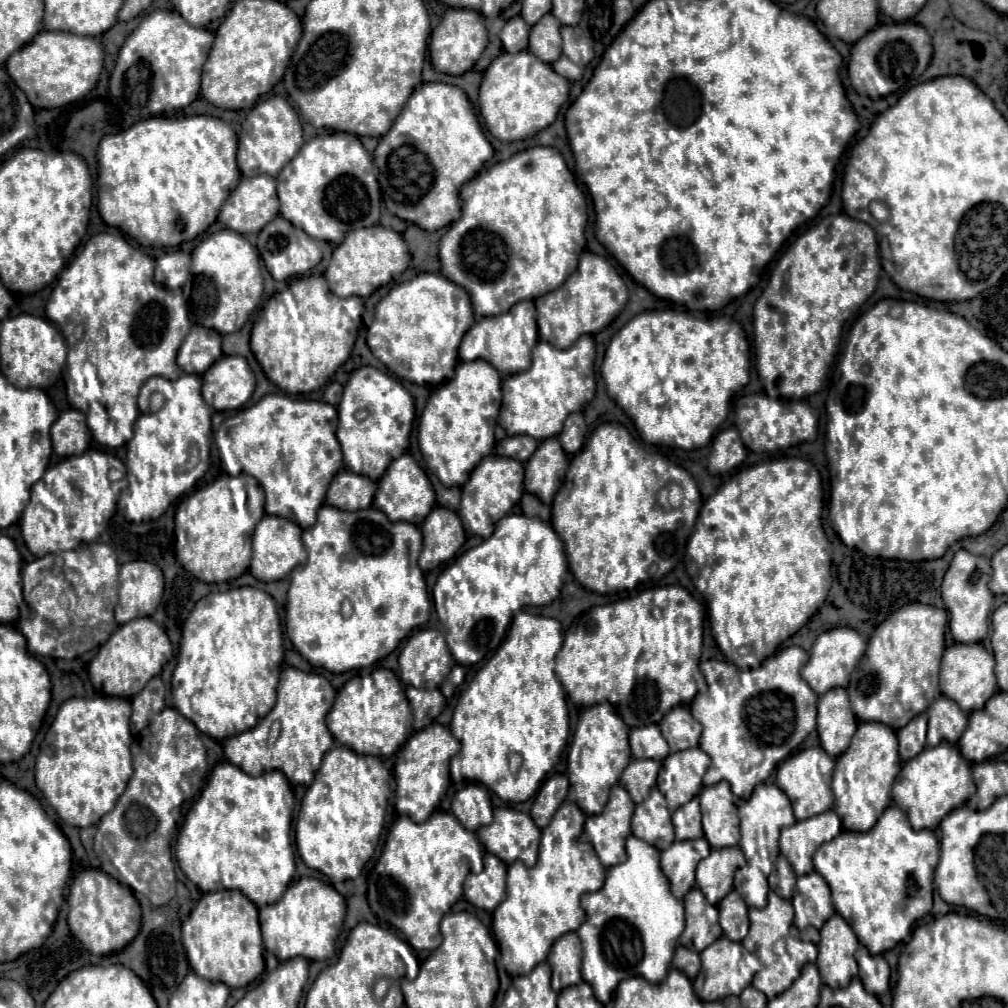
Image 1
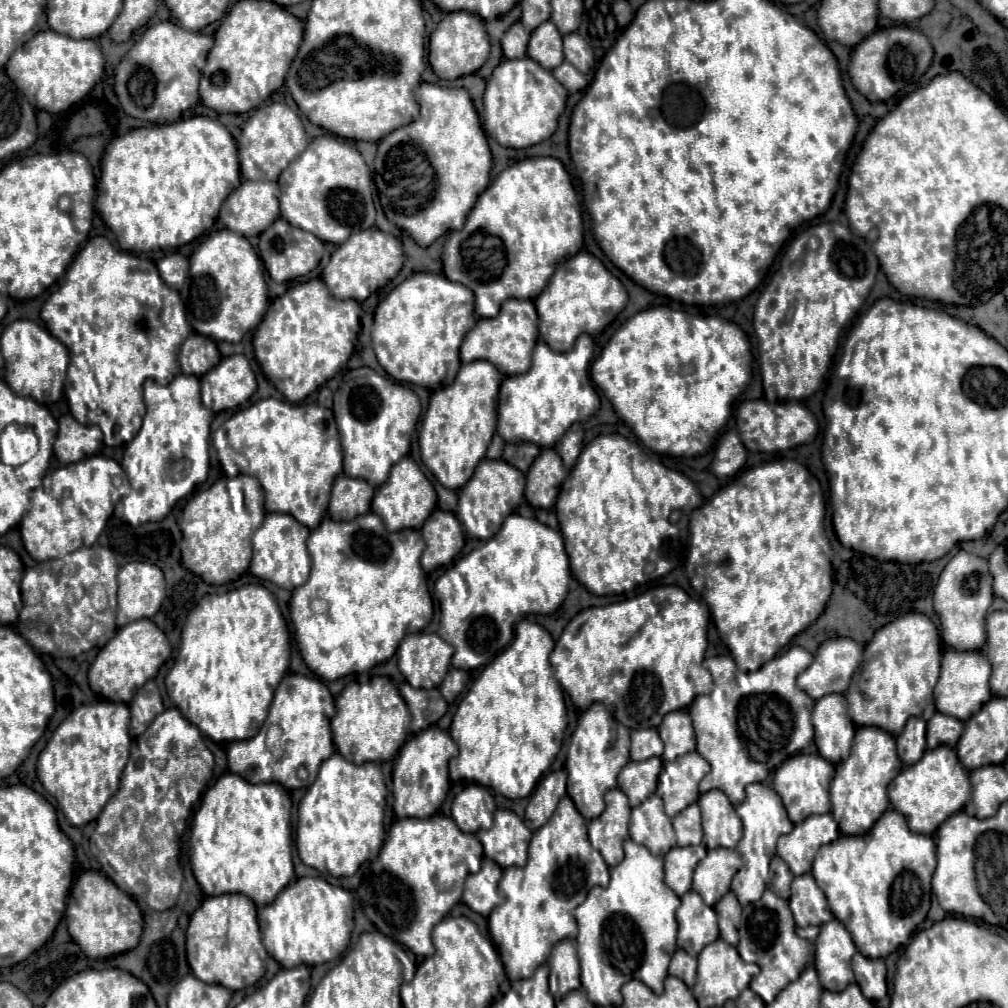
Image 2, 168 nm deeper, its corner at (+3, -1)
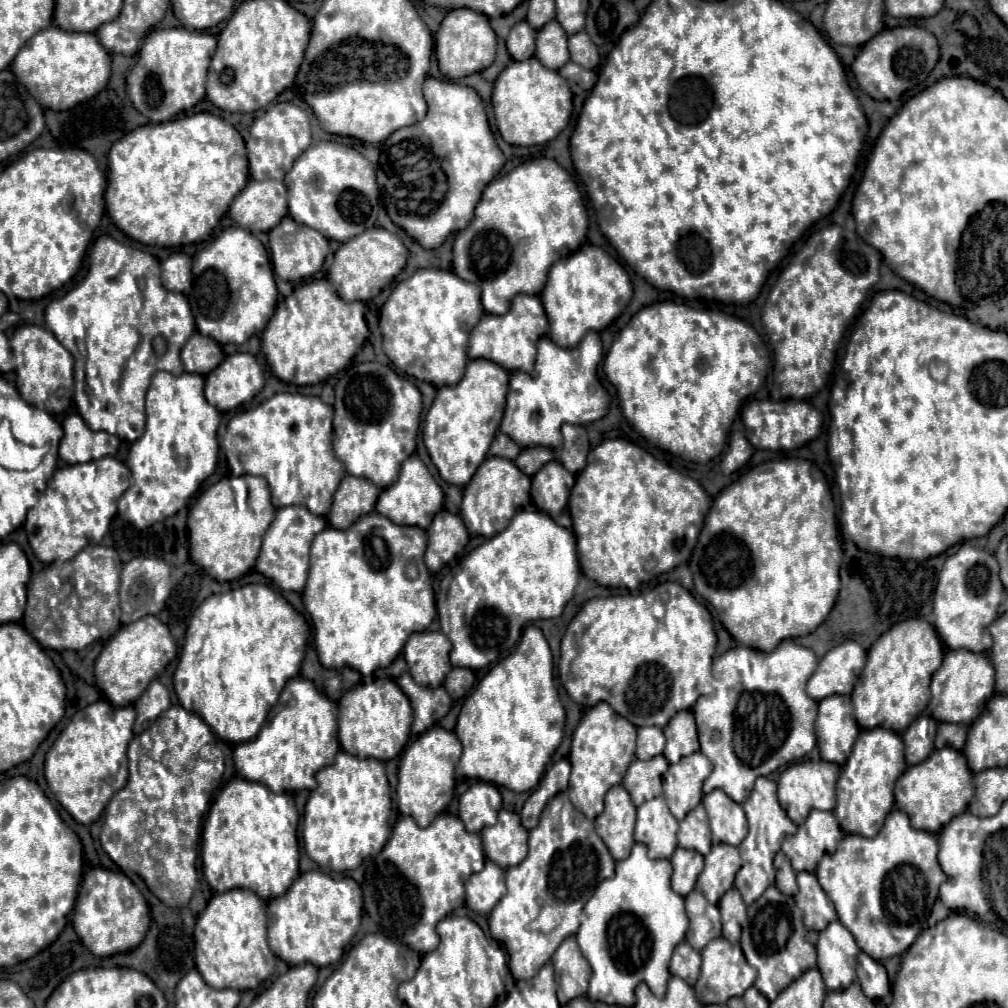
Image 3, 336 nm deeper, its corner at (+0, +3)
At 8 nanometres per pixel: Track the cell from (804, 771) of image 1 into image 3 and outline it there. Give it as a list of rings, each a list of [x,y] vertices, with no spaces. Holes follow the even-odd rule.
[[[819,760],[819,762],[791,764],[787,770],[781,772],[779,782],[777,782],[779,802],[795,824],[803,824],[805,816],[809,816],[809,812],[813,808],[817,808],[817,810],[835,808],[835,780],[837,780],[837,772],[835,772],[835,764],[831,764],[831,762]]]

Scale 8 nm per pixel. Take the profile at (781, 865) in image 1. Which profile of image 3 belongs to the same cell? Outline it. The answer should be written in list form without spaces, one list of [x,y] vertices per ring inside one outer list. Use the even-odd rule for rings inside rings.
[[[779,852],[775,856],[775,868],[777,868],[777,890],[779,892],[785,892],[787,896],[795,896],[797,894],[797,882],[795,882],[795,872],[793,872],[793,866],[789,864],[789,858]]]

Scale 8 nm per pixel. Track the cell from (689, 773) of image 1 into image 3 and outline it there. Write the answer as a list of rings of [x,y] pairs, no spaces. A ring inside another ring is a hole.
[[[693,752],[693,756],[669,766],[663,780],[663,798],[677,820],[683,820],[701,802],[701,786],[711,770],[711,762],[701,752]]]

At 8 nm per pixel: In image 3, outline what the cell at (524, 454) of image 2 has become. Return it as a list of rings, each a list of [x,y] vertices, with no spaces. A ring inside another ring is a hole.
[[[523,448],[521,454],[517,456],[515,464],[517,464],[517,468],[521,468],[521,472],[525,472],[527,476],[533,476],[543,464],[547,464],[553,458],[555,456],[553,456],[551,448]]]

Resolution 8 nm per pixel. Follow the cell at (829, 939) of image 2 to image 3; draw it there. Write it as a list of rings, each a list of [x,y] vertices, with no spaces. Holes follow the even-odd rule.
[[[839,920],[819,932],[817,966],[829,990],[843,990],[857,978],[857,954],[859,946],[853,934]]]

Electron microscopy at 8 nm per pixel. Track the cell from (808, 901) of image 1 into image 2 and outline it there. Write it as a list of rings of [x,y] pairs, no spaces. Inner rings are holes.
[[[812,874],[794,878],[790,908],[798,926],[822,926],[834,918],[824,892],[818,888]]]

